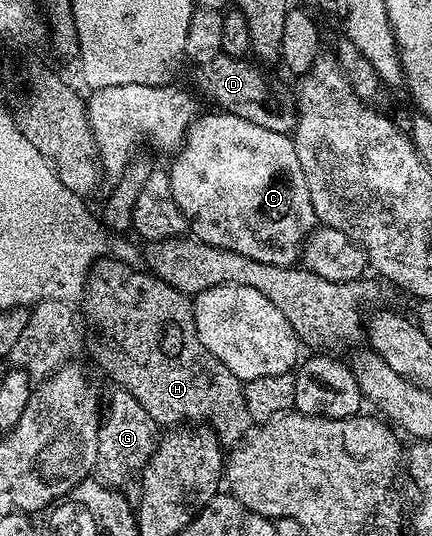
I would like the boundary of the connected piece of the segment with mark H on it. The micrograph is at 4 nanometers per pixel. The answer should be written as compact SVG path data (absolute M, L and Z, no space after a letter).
M107 258L96 259L95 265L91 268L91 273L87 276L87 287L84 288L81 297L81 305L87 311L87 316L119 347L119 352L123 355L123 360L111 360L107 364L107 368L111 371L111 376L116 380L118 387L122 391L133 394L133 398L137 398L137 402L141 402L141 406L145 409L145 414L149 414L149 418L153 418L156 424L160 426L183 426L186 420L200 420L200 425L209 426L210 431L219 437L220 441L227 446L235 446L240 443L252 431L253 422L249 418L249 410L245 407L245 394L243 393L244 381L238 380L232 372L223 365L219 359L208 350L201 342L201 338L195 329L195 310L190 299L185 298L184 293L178 292L173 286L169 286L164 280L159 280L156 276L152 276L146 270L138 272L135 268L130 268L127 264L122 264L119 260L103 260Z

